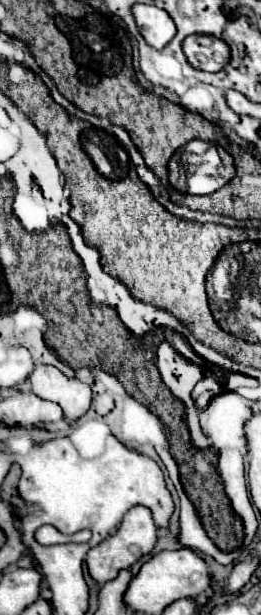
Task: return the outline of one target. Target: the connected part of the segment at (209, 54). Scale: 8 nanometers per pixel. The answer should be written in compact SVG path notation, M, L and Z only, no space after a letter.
M189 35L181 45L189 65L195 69L215 73L229 63L229 47L221 39L213 39L209 35Z

